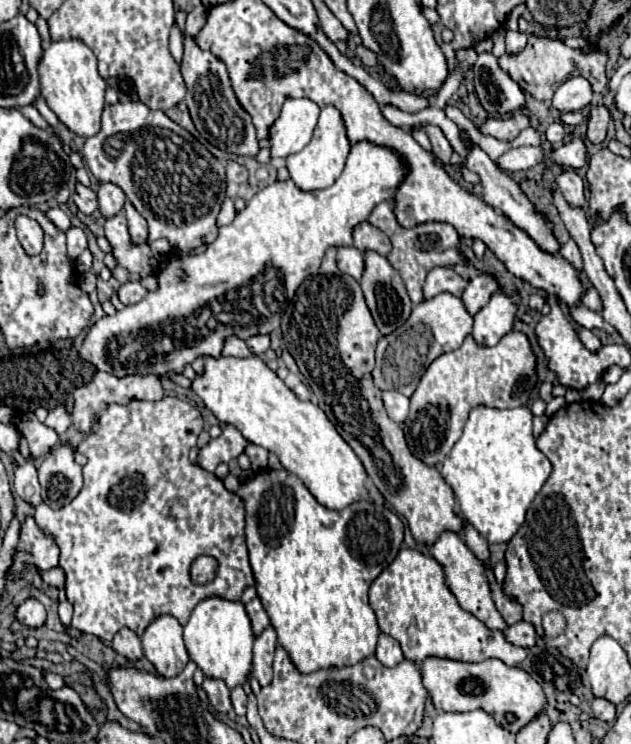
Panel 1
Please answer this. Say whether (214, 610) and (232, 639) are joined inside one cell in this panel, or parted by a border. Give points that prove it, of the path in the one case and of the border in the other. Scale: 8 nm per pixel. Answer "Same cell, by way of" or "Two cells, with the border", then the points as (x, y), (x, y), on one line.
Same cell, by way of (221, 627)

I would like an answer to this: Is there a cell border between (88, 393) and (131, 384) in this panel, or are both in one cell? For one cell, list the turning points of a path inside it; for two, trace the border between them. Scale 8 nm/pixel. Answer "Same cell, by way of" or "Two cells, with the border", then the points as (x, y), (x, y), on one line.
Same cell, by way of (131, 390)

